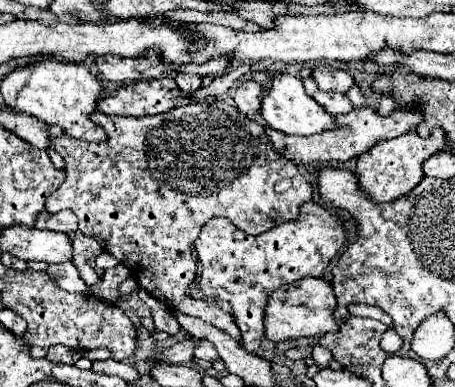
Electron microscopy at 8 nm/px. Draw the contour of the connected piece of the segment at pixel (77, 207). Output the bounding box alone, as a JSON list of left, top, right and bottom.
[46,100,312,346]

